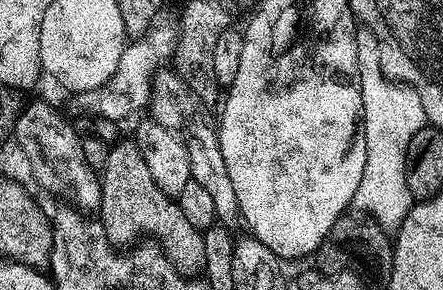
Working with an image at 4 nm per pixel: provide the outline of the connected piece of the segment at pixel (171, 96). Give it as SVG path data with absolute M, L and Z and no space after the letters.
M160 71L156 77L153 90L153 107L150 109L150 119L161 122L169 130L178 132L187 143L189 150L189 166L191 178L213 198L215 219L222 227L232 230L238 229L241 224L239 207L237 206L237 193L233 191L233 182L229 179L229 169L225 167L225 158L221 154L219 129L216 117L211 117L208 101L202 100L178 71Z

